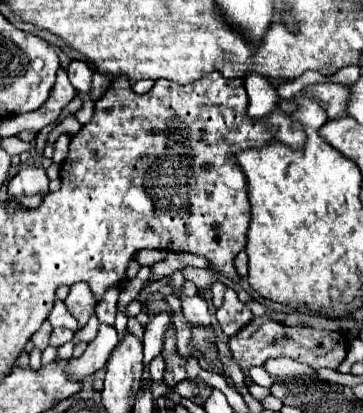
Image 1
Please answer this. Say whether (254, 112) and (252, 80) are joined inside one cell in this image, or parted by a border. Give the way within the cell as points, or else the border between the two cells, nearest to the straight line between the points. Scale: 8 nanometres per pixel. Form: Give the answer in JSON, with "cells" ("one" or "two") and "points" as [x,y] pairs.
{"cells":"one","points":[[256,96]]}

